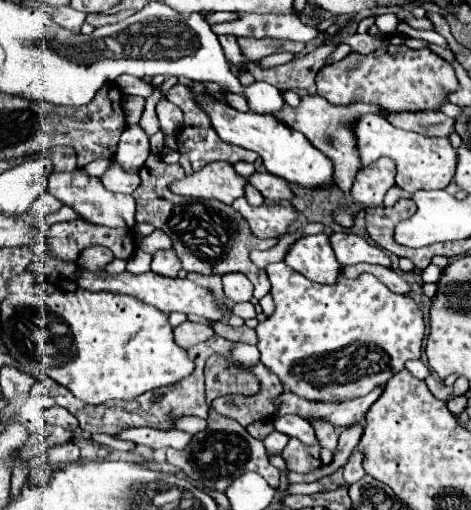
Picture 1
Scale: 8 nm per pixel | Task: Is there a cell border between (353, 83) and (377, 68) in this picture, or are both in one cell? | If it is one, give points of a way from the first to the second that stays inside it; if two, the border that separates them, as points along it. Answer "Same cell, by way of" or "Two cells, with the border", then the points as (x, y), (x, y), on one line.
Same cell, by way of (371, 61)

